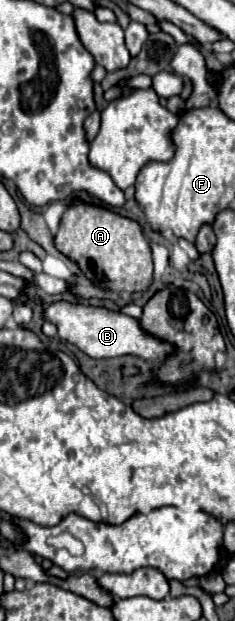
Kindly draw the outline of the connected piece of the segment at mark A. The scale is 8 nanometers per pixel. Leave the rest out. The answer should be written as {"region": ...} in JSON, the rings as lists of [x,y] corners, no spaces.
{"region":[[[74,199],[62,215],[60,229],[54,235],[58,251],[74,259],[84,275],[98,287],[114,291],[146,291],[152,283],[152,253],[138,221],[122,217],[106,207]]]}

